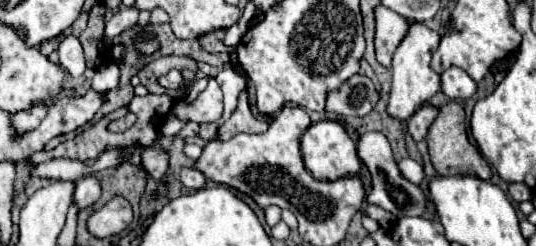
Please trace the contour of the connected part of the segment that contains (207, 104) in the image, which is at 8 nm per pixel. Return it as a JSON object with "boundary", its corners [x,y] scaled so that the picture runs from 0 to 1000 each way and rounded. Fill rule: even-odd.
{"boundary":[[[390,317],[390,350],[356,415],[349,423],[343,407],[332,411],[323,439],[326,480],[345,496],[405,496],[416,463],[416,374],[401,317]]]}

